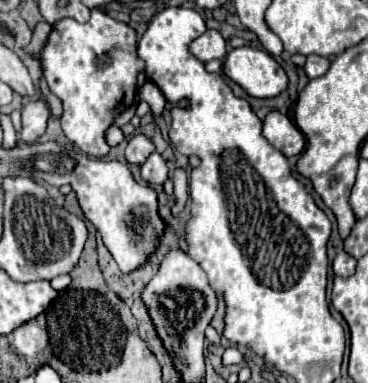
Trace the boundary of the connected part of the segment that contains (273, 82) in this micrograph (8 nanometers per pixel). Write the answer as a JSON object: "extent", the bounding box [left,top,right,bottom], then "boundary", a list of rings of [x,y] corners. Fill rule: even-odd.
{"extent":[224,47,288,99],"boundary":[[[238,47],[228,51],[224,59],[224,73],[250,97],[260,99],[276,97],[288,85],[288,77],[274,57],[256,47]]]}

